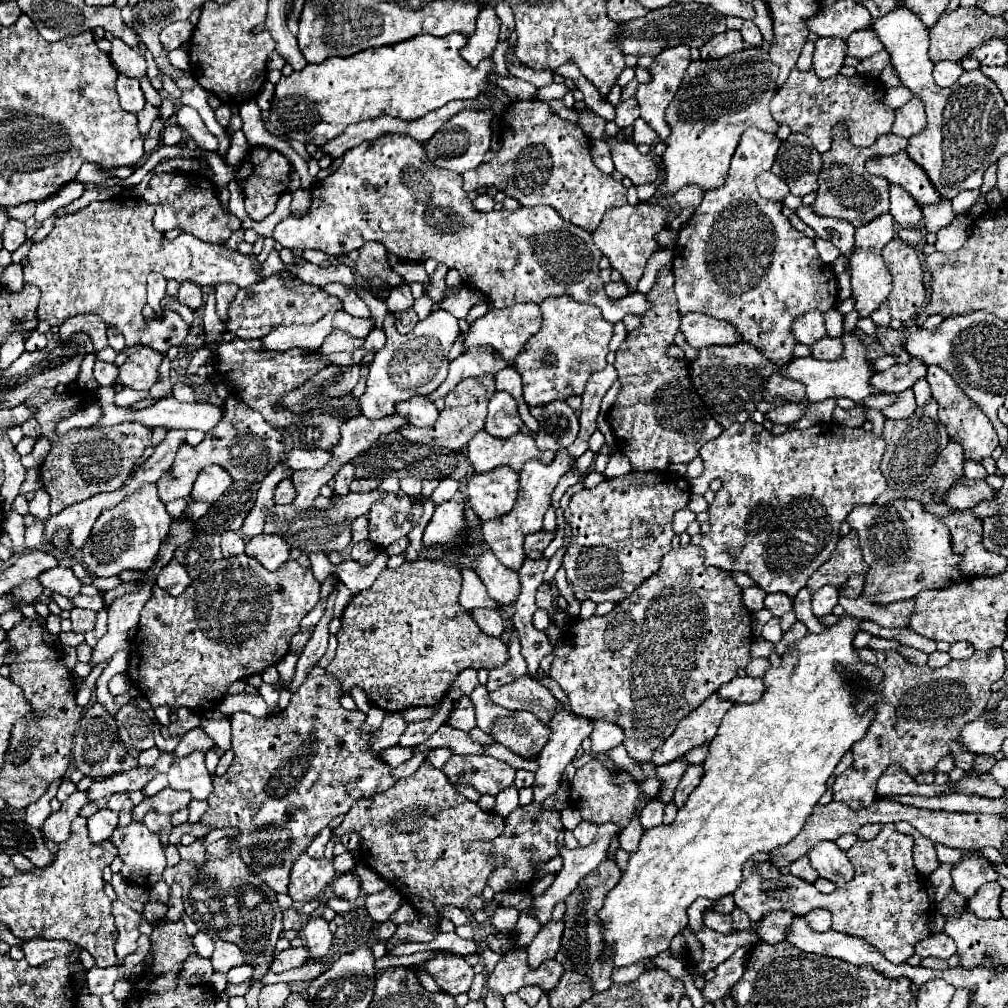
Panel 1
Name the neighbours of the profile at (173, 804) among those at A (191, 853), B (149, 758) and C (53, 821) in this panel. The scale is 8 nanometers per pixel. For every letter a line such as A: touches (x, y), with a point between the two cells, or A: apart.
A: apart
B: apart
C: apart

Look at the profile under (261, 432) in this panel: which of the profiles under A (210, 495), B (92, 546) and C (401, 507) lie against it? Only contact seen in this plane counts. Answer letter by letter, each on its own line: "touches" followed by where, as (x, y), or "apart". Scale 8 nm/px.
A: touches (206, 466)
B: touches (158, 494)
C: apart

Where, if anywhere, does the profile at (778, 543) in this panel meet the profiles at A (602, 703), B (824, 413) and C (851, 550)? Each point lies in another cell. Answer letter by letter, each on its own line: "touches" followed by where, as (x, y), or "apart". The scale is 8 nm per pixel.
A: touches (710, 565)
B: touches (811, 425)
C: touches (823, 563)

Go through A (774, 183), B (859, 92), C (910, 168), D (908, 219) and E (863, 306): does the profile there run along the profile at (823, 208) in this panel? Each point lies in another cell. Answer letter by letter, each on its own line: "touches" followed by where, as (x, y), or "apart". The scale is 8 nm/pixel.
A: apart
B: touches (850, 137)
C: touches (881, 156)
D: touches (889, 197)
E: touches (872, 220)

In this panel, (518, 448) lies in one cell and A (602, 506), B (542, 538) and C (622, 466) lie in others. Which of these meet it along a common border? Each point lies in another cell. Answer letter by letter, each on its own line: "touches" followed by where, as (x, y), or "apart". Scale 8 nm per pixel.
A: apart
B: apart
C: apart

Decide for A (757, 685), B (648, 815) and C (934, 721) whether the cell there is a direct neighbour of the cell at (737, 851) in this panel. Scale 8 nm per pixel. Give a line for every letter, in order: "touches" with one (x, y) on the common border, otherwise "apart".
A: touches (756, 700)
B: touches (653, 826)
C: touches (860, 714)

